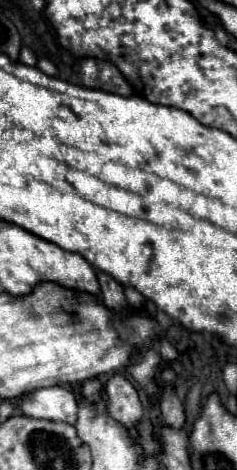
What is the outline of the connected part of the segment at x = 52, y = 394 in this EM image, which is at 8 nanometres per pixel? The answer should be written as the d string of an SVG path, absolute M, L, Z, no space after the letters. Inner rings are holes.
M55 385L25 395L21 399L21 411L27 417L65 421L73 425L77 421L77 399L69 389Z

